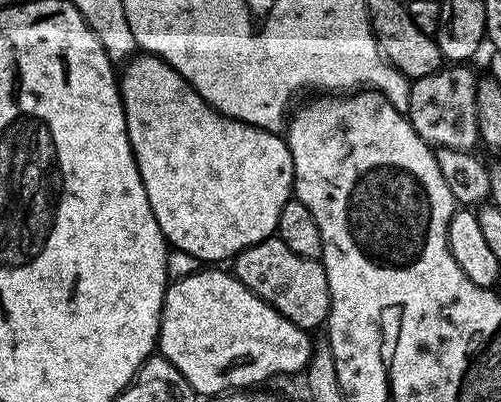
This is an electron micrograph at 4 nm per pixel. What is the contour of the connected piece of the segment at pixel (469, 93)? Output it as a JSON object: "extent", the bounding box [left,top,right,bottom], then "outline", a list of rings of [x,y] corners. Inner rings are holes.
{"extent":[410,66,479,152],"outline":[[[442,66],[437,72],[429,72],[410,86],[411,126],[435,149],[451,148],[457,152],[473,149],[479,143],[476,126],[476,86],[479,77],[470,66]]]}

